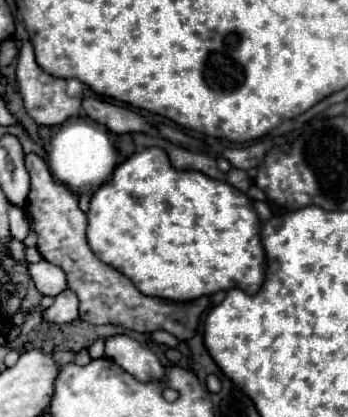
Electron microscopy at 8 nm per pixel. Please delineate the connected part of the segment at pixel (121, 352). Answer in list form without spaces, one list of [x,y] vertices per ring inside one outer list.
[[[117,334],[107,338],[105,356],[115,360],[137,380],[163,380],[165,366],[161,364],[161,360],[131,336]]]

